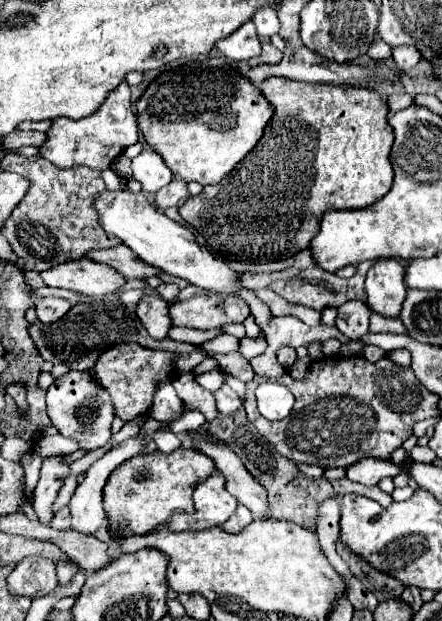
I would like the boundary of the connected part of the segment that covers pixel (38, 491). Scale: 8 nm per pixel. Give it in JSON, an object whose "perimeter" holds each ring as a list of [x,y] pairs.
{"perimeter":[[[61,456],[45,458],[41,468],[41,478],[35,486],[33,496],[33,510],[39,524],[51,524],[53,520],[53,502],[57,498],[59,488],[63,486],[63,480],[71,474],[69,464],[63,462]]]}

